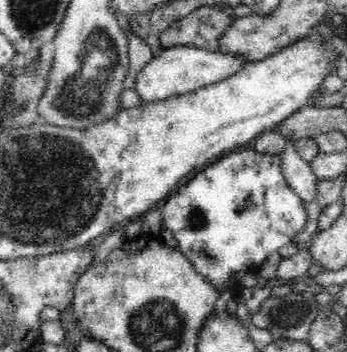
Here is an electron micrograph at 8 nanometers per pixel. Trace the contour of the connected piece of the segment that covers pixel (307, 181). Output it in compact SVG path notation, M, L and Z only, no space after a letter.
M287 139L283 153L280 154L281 169L289 187L298 198L308 205L316 199L316 187L320 182L311 167L296 151L294 141Z

